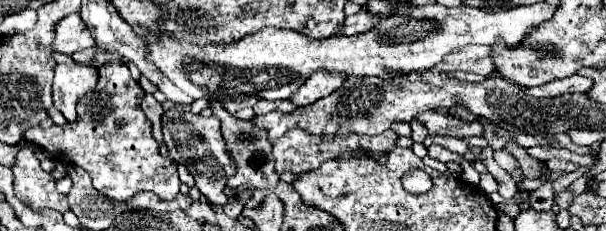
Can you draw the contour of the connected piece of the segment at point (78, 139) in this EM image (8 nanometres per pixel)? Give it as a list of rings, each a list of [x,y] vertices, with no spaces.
[[[108,61],[100,67],[96,89],[78,99],[76,121],[50,129],[30,127],[22,133],[22,139],[48,151],[58,161],[88,171],[94,187],[110,199],[126,201],[138,191],[154,191],[162,199],[174,199],[180,193],[178,171],[172,161],[160,155],[152,137],[152,123],[140,107],[144,95],[124,61]]]

